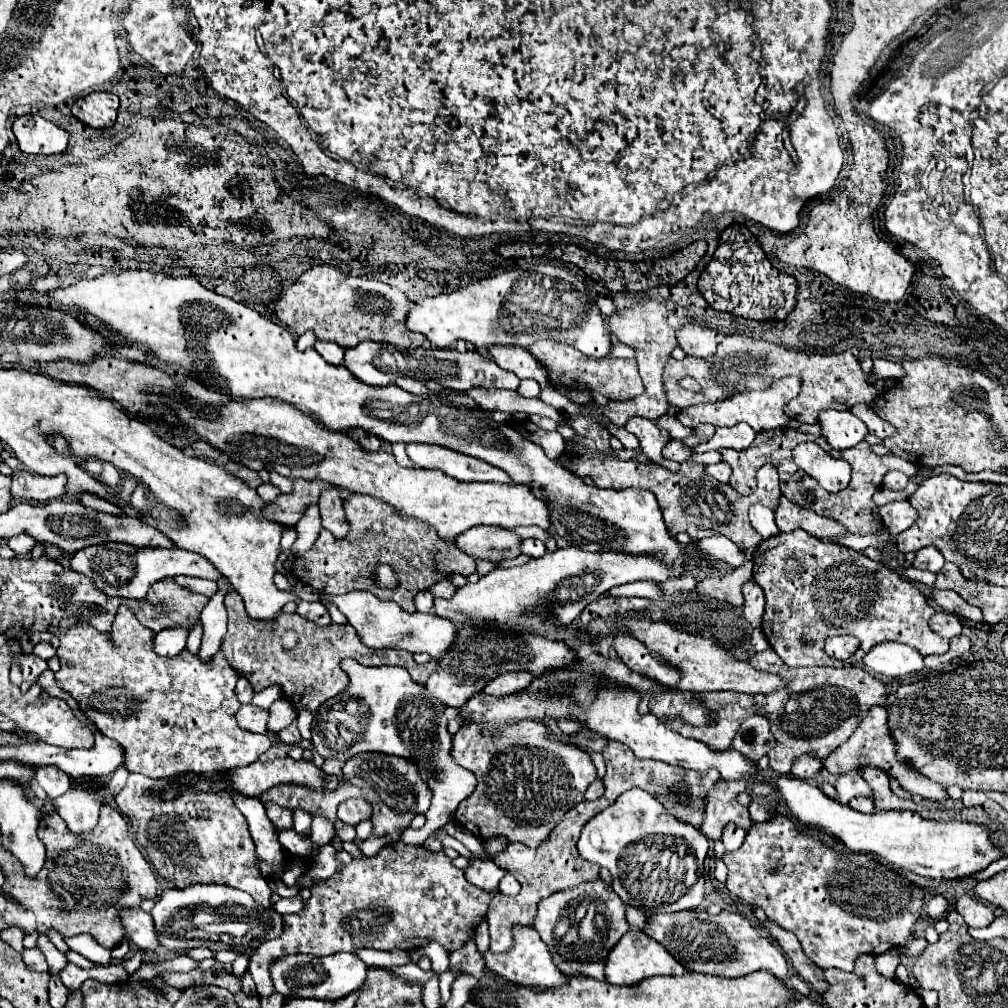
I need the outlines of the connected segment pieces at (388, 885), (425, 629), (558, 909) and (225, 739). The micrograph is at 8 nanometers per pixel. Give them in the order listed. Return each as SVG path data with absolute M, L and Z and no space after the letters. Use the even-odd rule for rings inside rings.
M391 842L383 846L375 856L353 858L349 864L343 864L329 880L317 882L313 886L313 896L307 900L307 908L299 914L283 916L285 928L283 934L275 940L261 942L257 952L251 956L249 972L255 982L257 994L267 996L275 992L270 977L270 966L281 956L289 954L313 954L329 956L335 952L351 952L359 948L373 950L417 950L429 942L439 942L445 950L453 952L465 942L475 938L477 926L487 914L487 906L499 890L481 890L467 882L465 872L451 864L443 852L429 852L425 846L403 846L403 842Z
M355 590L343 596L323 596L325 600L331 600L337 604L337 608L345 614L347 622L357 630L359 640L367 648L401 648L411 654L415 652L427 652L433 660L437 660L441 654L449 650L449 646L455 640L455 624L451 624L447 618L441 618L437 614L421 614L421 612L405 612L395 602L379 600L371 592Z
M599 878L593 882L583 882L581 886L569 890L561 890L557 894L551 894L549 898L543 898L539 902L539 910L533 926L541 934L541 940L549 946L553 962L563 974L605 980L603 968L607 956L613 950L613 946L621 940L621 936L629 930L625 910L627 904L617 894L613 894L611 886L605 880ZM589 910L591 910L591 938L581 938L579 914L587 916Z
M125 606L115 614L113 628L109 632L99 632L89 624L75 624L67 630L49 626L49 632L59 638L57 658L61 662L61 670L55 672L57 686L79 702L81 710L95 722L101 734L123 746L129 772L141 772L149 778L167 778L183 772L213 774L219 768L231 770L253 764L271 746L267 736L247 732L237 726L235 712L241 704L235 698L235 684L239 676L221 652L217 652L207 664L187 650L175 658L161 658L153 652L155 634L141 626Z

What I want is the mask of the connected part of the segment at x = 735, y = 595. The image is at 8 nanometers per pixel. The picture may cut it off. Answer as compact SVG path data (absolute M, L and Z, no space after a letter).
M747 558L745 564L741 564L739 568L735 568L733 572L725 574L725 576L707 576L703 580L697 582L697 592L705 594L705 596L713 596L717 600L725 600L733 606L743 606L743 594L741 594L741 586L751 580L751 568L753 568L753 560Z

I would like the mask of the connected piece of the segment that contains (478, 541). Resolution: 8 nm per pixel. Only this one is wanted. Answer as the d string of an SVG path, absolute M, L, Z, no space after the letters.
M477 526L455 540L455 544L471 558L483 558L491 562L519 556L521 542L523 540L513 530L501 526Z

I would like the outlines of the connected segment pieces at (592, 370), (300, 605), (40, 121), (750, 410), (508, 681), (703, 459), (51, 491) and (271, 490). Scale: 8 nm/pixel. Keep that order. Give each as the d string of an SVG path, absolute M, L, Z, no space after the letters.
M537 340L529 346L529 352L535 356L535 360L547 370L549 380L555 388L585 388L585 390L597 390L609 400L629 400L643 392L643 382L639 378L637 362L633 358L619 360L619 358L589 358L575 350L573 346L565 346L553 340Z
M299 600L297 602L297 614L303 616L305 620L315 622L317 626L331 624L331 616L329 616L327 608L321 602L305 602L305 600Z
M25 114L13 122L19 150L27 154L63 154L69 134L39 114Z
M785 376L777 380L773 386L765 390L745 390L737 392L731 398L719 400L719 402L709 402L709 404L693 404L687 406L685 410L679 410L675 418L689 428L697 428L699 424L711 424L711 426L735 426L739 422L747 422L755 432L771 430L771 428L783 428L789 422L789 416L783 412L783 406L799 394L801 388L801 378L797 376Z
M511 672L511 674L503 674L503 676L495 678L491 684L487 684L483 688L483 692L489 696L495 696L495 698L503 698L503 696L525 690L531 684L531 680L533 678L527 672Z
M711 450L711 452L703 452L703 454L695 454L693 460L699 464L717 464L717 462L721 462L721 452Z
M19 470L19 472L13 472L11 476L11 494L13 498L49 502L55 498L63 498L67 494L65 484L67 484L65 474L37 476L37 474Z
M263 482L263 484L257 488L257 492L259 492L259 496L261 496L267 504L271 504L271 502L281 494L281 490L277 490L271 482Z

